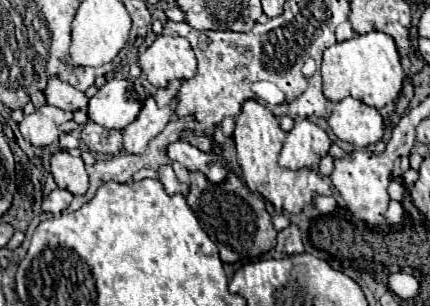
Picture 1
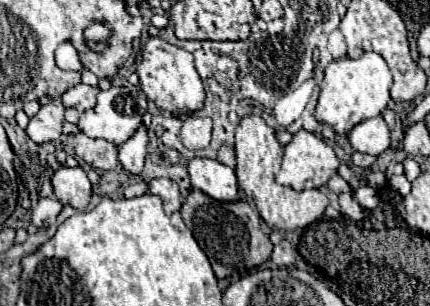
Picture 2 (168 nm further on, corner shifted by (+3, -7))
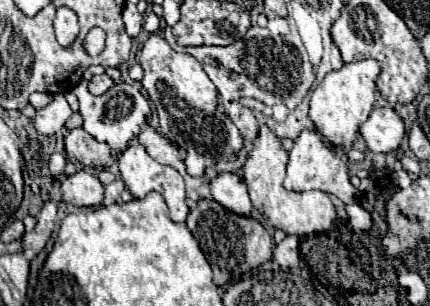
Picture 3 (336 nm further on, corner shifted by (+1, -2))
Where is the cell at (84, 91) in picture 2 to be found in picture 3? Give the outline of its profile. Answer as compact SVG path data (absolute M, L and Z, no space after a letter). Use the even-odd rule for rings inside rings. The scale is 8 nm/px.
M105 73L101 75L95 75L91 80L89 80L89 92L93 96L101 96L109 90L109 86L114 84L113 80L108 77Z

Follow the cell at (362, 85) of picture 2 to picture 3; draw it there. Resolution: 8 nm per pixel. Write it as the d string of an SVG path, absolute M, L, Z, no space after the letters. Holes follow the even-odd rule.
M365 58L359 62L349 62L343 64L339 70L329 72L323 82L315 88L311 96L311 110L309 118L313 120L315 128L329 140L333 146L343 146L349 148L353 140L357 138L357 128L369 118L375 96L377 96L377 78L381 74L381 62L375 58Z

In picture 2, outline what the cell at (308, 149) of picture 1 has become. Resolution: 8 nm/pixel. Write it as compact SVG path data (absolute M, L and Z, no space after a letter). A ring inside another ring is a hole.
M299 131L293 135L291 143L285 147L281 171L277 173L277 183L283 187L291 187L295 191L305 191L305 189L319 189L327 185L327 181L337 173L341 161L337 159L335 151L317 135L309 131Z

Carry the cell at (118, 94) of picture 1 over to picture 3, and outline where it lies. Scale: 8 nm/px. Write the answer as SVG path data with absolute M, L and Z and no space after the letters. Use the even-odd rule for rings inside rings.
M81 80L73 88L73 92L77 94L79 104L81 104L79 114L83 116L83 128L85 128L85 132L89 132L99 142L107 142L111 146L113 154L123 152L137 138L141 126L147 122L147 116L151 112L149 110L149 102L141 94L141 90L137 86L133 86L133 84L127 84L127 82L113 84L103 96L93 96L87 90L87 82Z

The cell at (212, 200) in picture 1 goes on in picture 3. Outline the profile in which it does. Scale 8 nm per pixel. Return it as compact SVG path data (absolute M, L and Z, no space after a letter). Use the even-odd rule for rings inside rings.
M201 200L195 208L191 208L187 216L187 228L193 232L195 240L199 242L201 250L205 252L205 258L209 260L213 268L213 282L217 286L227 284L231 280L239 280L243 274L251 272L259 264L271 260L273 250L273 238L269 232L259 224L259 220L251 216L235 214L227 208L223 208L215 200Z

